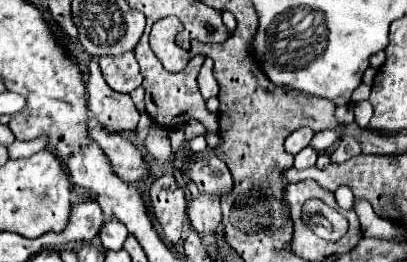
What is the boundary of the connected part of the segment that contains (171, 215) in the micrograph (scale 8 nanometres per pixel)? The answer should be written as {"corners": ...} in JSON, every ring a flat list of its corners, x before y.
{"corners":[[165,174,151,184,149,200,165,240,175,246,181,238,183,222,187,220,187,198,183,188,171,174]]}

